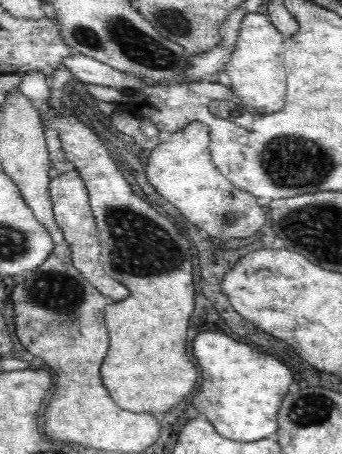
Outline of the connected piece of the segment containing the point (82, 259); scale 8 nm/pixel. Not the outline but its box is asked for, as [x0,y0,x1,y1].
[49,170,129,302]

